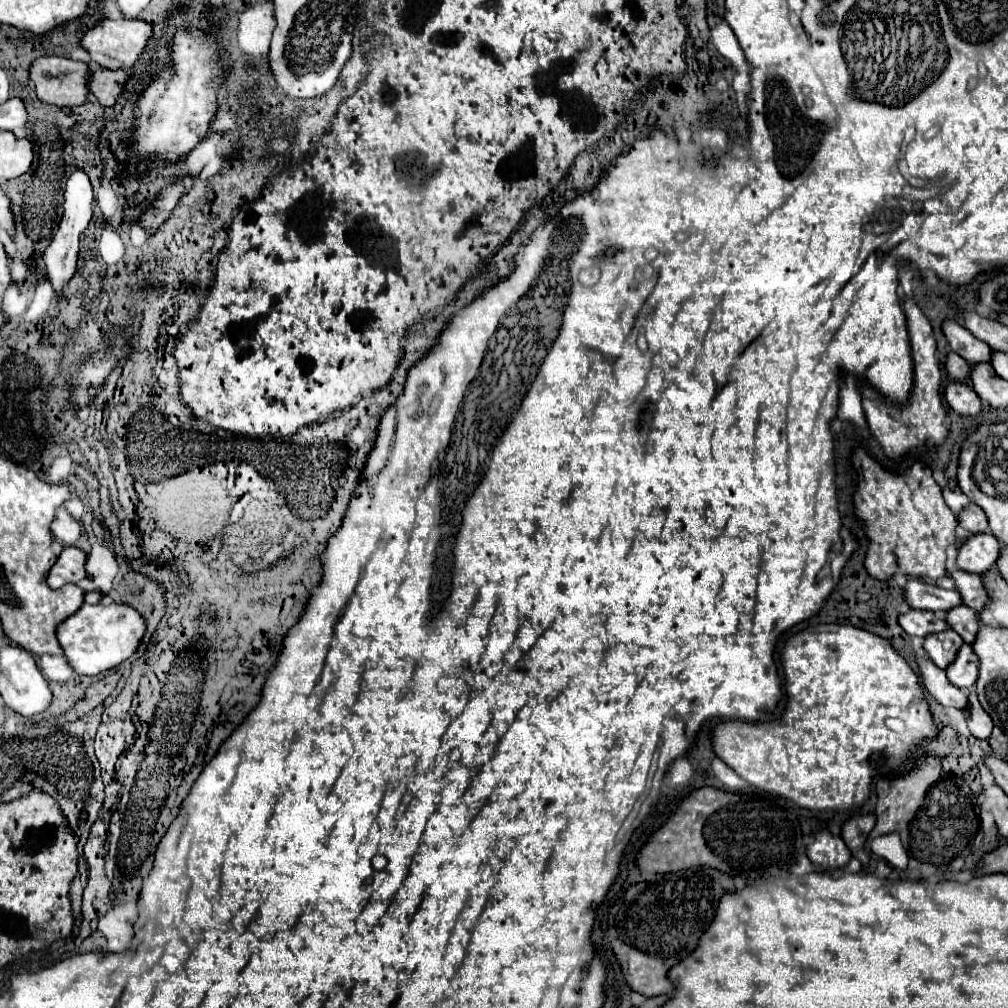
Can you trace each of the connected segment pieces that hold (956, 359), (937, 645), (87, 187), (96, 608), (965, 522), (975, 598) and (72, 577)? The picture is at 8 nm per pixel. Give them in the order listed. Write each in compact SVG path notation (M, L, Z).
M948 351L946 355L946 371L950 375L950 379L960 379L964 383L968 383L968 363L954 351Z
M952 629L942 631L942 633L934 633L934 635L926 637L926 641L924 641L924 649L926 649L928 657L940 669L946 669L954 661L960 645L962 645L962 637L958 633L954 633Z
M76 169L68 181L66 181L66 187L64 187L64 215L62 215L62 221L60 221L60 227L58 227L58 233L54 235L54 239L50 241L50 245L46 247L42 259L46 263L46 273L48 273L48 279L54 287L54 291L60 295L62 293L62 287L68 279L72 279L74 271L76 271L76 259L78 259L78 239L82 235L82 231L88 227L90 219L92 219L92 211L94 211L94 195L92 195L92 185L90 185L90 179L88 175L82 171L82 169Z
M82 605L74 615L56 627L56 637L62 645L64 657L78 675L98 675L114 665L126 661L144 635L144 621L140 613L128 605Z
M974 503L966 505L964 509L960 509L960 511L956 513L956 519L958 519L958 525L964 527L964 529L968 529L970 533L988 531L988 519L986 519L986 513L984 513L978 505L974 505Z
M954 571L950 577L956 583L958 593L962 595L962 603L974 611L982 609L986 605L986 597L982 597L982 581L978 581L978 575L966 573L966 571Z
M64 547L64 551L58 555L58 561L52 565L46 583L50 589L58 589L66 583L76 583L82 577L86 577L84 571L86 563L86 553L80 551L78 547Z

